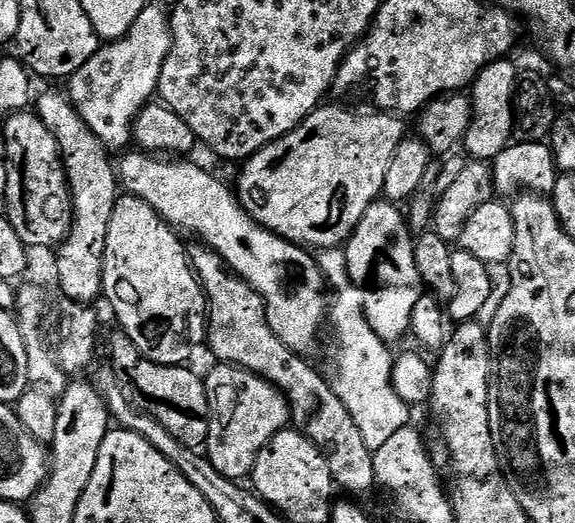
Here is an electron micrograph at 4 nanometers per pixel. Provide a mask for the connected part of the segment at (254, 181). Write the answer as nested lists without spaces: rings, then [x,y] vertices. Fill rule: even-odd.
[[[318,105],[300,126],[244,159],[240,167],[239,197],[248,214],[280,238],[317,252],[344,247],[349,241],[369,205],[382,197],[391,156],[407,137],[404,121],[396,113],[356,114],[345,106],[325,105]]]

